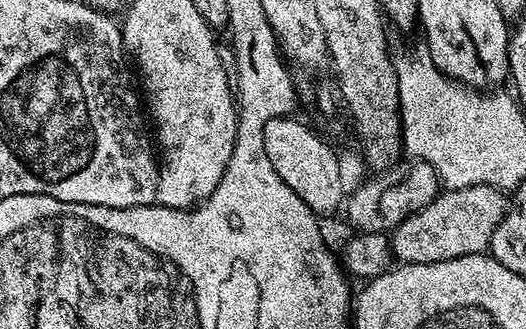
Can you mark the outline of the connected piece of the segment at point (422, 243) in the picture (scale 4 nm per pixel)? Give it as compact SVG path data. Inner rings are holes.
M487 184L445 189L433 202L410 215L391 233L393 255L401 263L435 264L453 257L481 255L490 246L496 226L509 208L507 195Z

